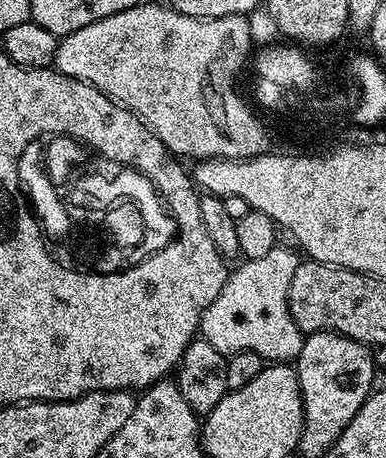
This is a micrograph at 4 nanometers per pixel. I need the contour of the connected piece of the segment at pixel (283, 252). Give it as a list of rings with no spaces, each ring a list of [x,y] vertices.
[[[277,246],[273,250],[269,250],[269,254],[262,255],[261,258],[244,259],[238,265],[240,268],[236,272],[234,269],[228,275],[225,286],[221,286],[221,294],[217,294],[217,298],[213,298],[213,302],[209,302],[199,323],[202,339],[207,340],[209,346],[214,346],[221,355],[226,357],[238,352],[253,352],[261,354],[261,358],[265,362],[293,362],[298,358],[305,334],[297,326],[297,322],[293,322],[287,301],[289,282],[293,282],[293,273],[296,272],[297,266],[301,262],[300,253],[295,252],[290,252],[283,246]]]

